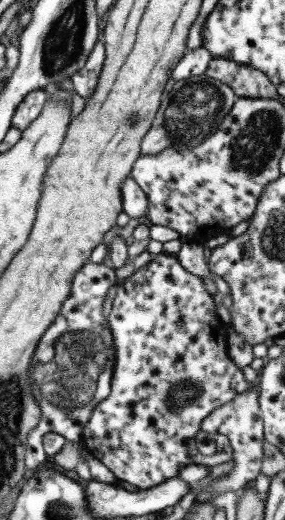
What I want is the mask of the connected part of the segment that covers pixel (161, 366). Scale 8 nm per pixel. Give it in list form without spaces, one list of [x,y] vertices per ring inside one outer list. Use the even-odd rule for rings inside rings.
[[[162,252],[149,261],[149,264],[137,268],[131,276],[121,279],[117,282],[117,293],[113,299],[112,309],[108,316],[109,329],[113,331],[113,345],[115,345],[115,368],[113,368],[113,376],[111,378],[111,394],[105,400],[101,400],[91,414],[90,420],[85,424],[81,436],[81,446],[86,452],[100,461],[103,465],[111,470],[116,477],[117,483],[130,487],[131,489],[149,489],[163,484],[163,482],[171,478],[180,476],[180,471],[189,465],[207,465],[208,467],[217,466],[227,461],[233,460],[233,450],[229,445],[227,437],[221,435],[220,443],[215,448],[213,456],[203,456],[196,448],[196,435],[202,430],[204,418],[210,416],[215,408],[223,406],[235,399],[237,394],[249,390],[250,383],[245,379],[243,371],[237,367],[237,363],[229,357],[228,347],[226,346],[227,337],[229,335],[229,325],[219,319],[215,310],[217,305],[214,301],[215,296],[209,294],[205,287],[203,278],[191,274],[181,266],[175,255]]]

